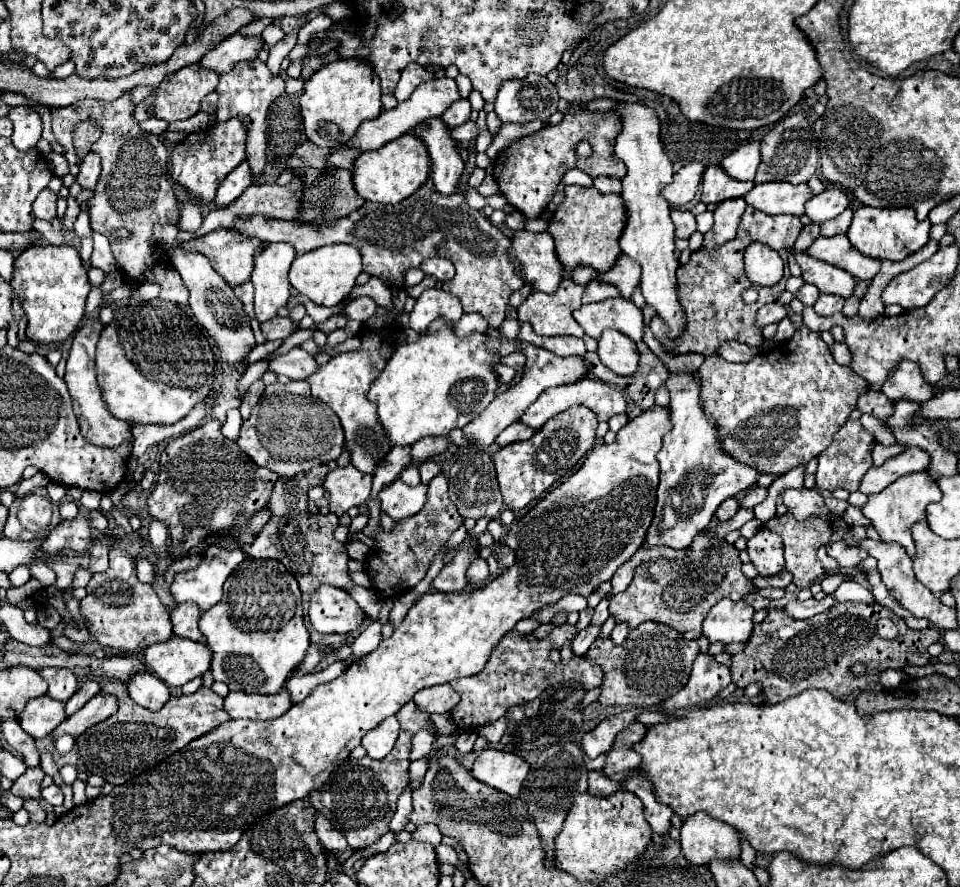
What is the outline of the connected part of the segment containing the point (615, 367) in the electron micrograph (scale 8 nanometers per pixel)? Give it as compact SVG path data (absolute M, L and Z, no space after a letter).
M605 331L599 339L599 359L601 363L611 369L617 375L633 375L639 363L639 351L637 345L621 335L619 331Z

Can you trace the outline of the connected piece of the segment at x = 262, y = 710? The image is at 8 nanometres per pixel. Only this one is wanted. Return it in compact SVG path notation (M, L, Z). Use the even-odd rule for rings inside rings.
M283 689L277 695L247 695L247 693L229 693L225 699L225 707L231 719L251 719L251 721L267 721L281 717L289 707L289 693Z

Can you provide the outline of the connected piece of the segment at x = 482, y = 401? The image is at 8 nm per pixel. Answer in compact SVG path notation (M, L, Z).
M437 319L419 341L399 345L393 351L367 395L369 401L377 405L379 423L393 447L413 445L423 437L449 435L485 411L499 387L497 373L489 367L489 363L497 363L499 357L485 351L485 339L487 335L481 333L469 339L457 339L453 325Z

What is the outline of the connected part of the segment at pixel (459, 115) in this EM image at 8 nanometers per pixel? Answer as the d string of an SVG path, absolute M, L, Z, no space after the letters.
M459 99L457 103L453 103L443 115L441 119L445 119L445 125L449 129L455 129L459 125L463 125L465 121L469 121L469 115L471 115L471 105L467 99Z

